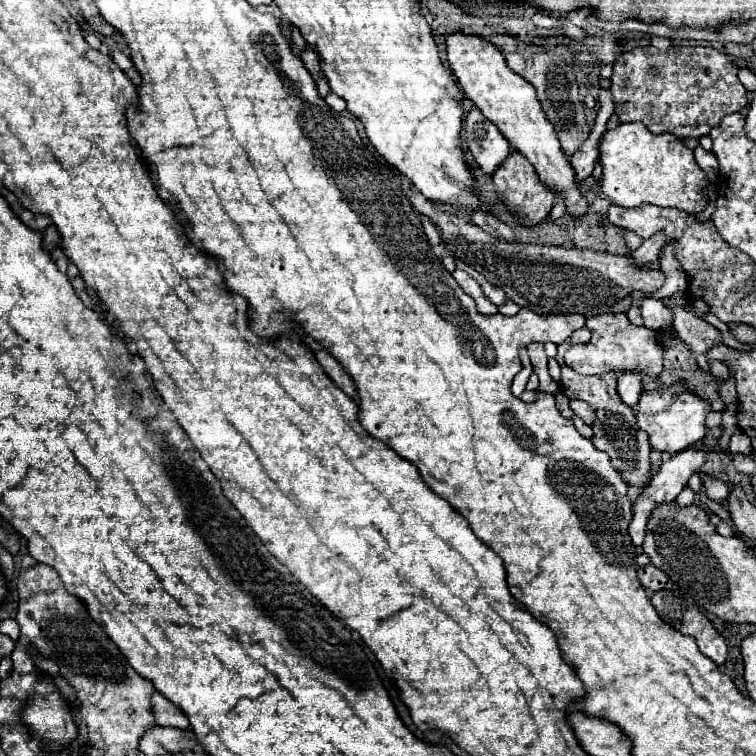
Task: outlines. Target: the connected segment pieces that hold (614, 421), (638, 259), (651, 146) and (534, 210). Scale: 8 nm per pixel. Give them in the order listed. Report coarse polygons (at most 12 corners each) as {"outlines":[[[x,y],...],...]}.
{"outlines":[[[586,327],[558,345],[560,391],[592,405],[594,445],[628,485],[650,477],[648,435],[618,399],[616,373],[584,377],[564,363]],[[662,235],[646,239],[630,257],[636,265],[658,261]],[[620,123],[602,135],[602,193],[702,213],[694,153]],[[518,151],[496,169],[496,195],[522,227],[540,225],[556,195]]]}

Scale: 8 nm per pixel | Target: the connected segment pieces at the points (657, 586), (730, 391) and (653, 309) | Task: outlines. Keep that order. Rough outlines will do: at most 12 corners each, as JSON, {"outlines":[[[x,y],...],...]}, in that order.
{"outlines":[[[652,563],[638,567],[638,579],[650,593],[672,587]],[[732,373],[723,384],[720,395],[726,405],[737,401],[736,383]],[[645,297],[640,310],[648,329],[673,324],[673,312],[660,300]]]}

